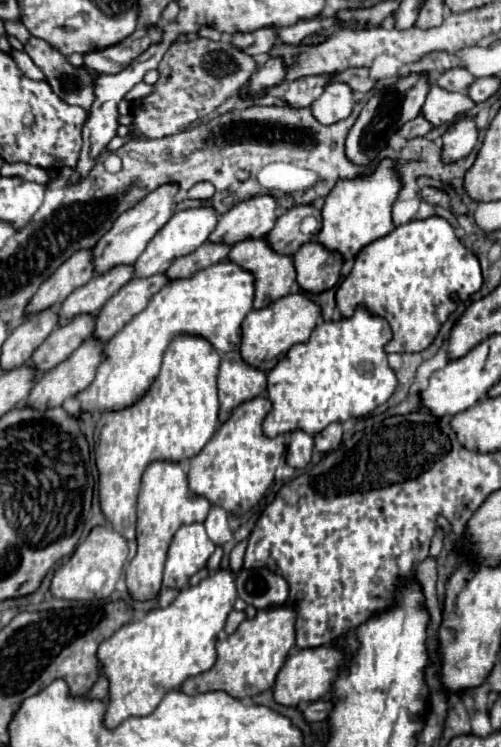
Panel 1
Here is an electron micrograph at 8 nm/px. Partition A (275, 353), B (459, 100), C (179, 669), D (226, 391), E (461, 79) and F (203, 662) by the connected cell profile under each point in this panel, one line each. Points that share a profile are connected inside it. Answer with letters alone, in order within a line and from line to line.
A
B
C F
D
E

